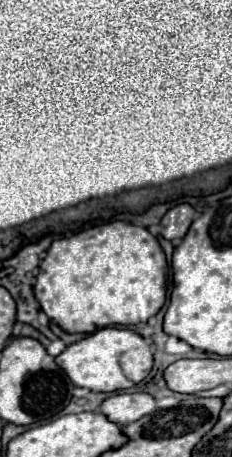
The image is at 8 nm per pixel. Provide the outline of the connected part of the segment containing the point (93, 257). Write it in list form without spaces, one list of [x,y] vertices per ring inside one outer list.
[[[114,221],[114,223],[106,223],[106,225],[98,225],[98,227],[92,227],[88,231],[82,231],[70,239],[60,239],[60,241],[54,241],[52,247],[48,249],[46,253],[46,259],[40,263],[40,273],[36,277],[36,285],[34,285],[34,295],[42,307],[42,311],[50,317],[50,321],[54,321],[56,325],[60,325],[66,333],[94,333],[98,329],[104,329],[104,327],[110,327],[110,325],[138,325],[138,323],[146,323],[150,317],[154,317],[164,301],[166,301],[166,257],[164,257],[164,251],[162,247],[158,245],[158,239],[154,235],[148,233],[148,229],[144,227],[136,227],[136,225],[130,225],[130,223],[124,223],[124,221]]]

